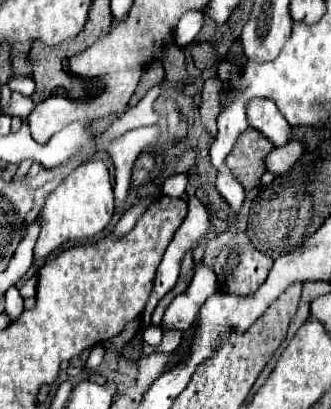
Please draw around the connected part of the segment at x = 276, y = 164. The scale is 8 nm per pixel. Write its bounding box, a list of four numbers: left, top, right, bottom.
[266,140,302,174]

